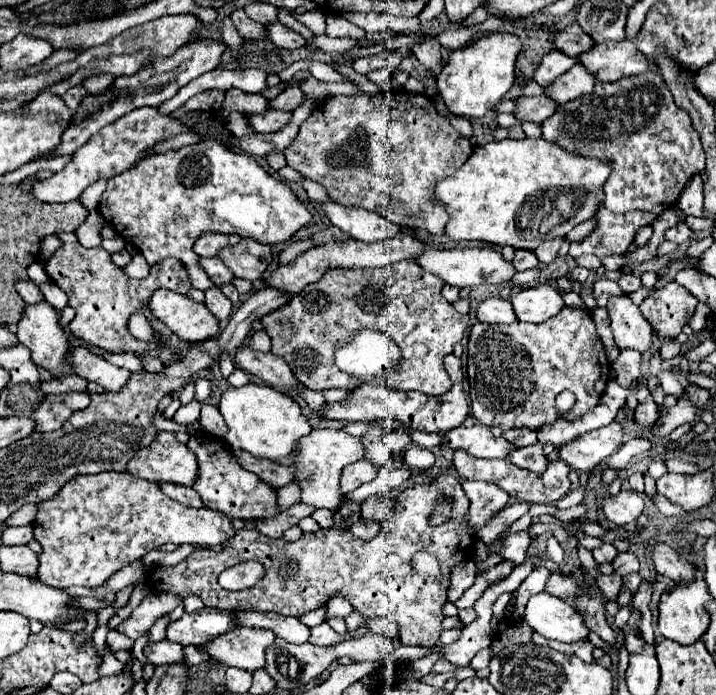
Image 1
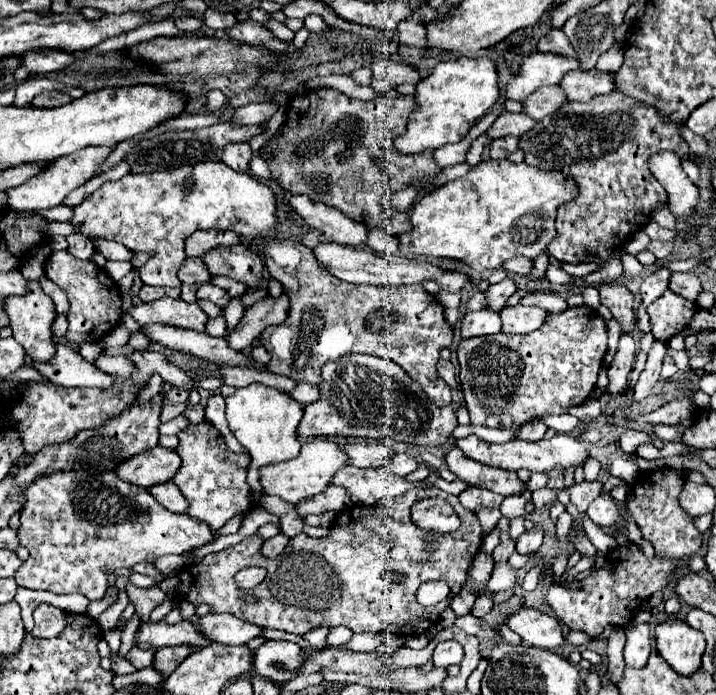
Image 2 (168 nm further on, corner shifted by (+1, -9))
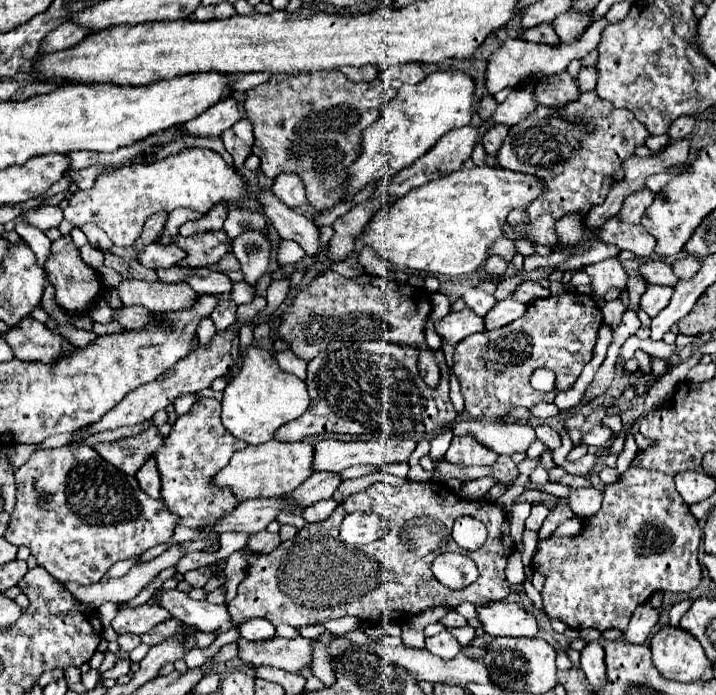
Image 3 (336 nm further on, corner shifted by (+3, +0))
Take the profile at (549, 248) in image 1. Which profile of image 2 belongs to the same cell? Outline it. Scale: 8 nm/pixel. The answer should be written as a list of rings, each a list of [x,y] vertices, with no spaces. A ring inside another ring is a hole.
[[[518,256],[518,258],[512,258],[504,264],[504,270],[512,272],[512,274],[520,274],[520,276],[528,276],[532,270],[534,270],[534,260],[532,258],[526,258],[526,256]]]

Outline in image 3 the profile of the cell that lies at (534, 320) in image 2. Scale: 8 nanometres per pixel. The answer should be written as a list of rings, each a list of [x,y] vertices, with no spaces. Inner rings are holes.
[[[502,299],[498,301],[484,317],[484,327],[486,331],[492,331],[492,329],[498,329],[498,327],[504,327],[508,323],[512,323],[514,319],[522,317],[526,313],[526,305],[524,303],[518,303],[514,299]]]

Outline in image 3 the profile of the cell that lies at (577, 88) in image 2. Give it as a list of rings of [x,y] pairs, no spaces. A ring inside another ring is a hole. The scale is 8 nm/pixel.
[[[566,71],[558,75],[550,75],[542,79],[534,87],[534,97],[538,105],[544,107],[564,107],[564,103],[572,103],[572,99],[580,97],[578,83]]]

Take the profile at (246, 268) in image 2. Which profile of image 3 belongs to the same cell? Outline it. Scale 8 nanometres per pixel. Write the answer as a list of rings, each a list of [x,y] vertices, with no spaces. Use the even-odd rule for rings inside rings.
[[[222,229],[200,233],[194,237],[174,235],[170,243],[186,253],[186,257],[176,267],[208,267],[218,263],[230,249],[228,235]]]

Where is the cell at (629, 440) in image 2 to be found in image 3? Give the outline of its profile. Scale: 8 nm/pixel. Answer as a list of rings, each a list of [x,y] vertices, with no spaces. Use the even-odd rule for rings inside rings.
[[[596,425],[596,427],[592,427],[588,433],[584,433],[584,435],[582,435],[580,443],[582,443],[582,445],[596,445],[596,447],[604,447],[604,445],[608,445],[608,443],[612,441],[612,435],[614,435],[614,433],[612,433],[608,427]]]

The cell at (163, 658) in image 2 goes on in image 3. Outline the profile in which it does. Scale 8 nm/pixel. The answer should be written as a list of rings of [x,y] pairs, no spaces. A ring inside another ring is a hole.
[[[166,619],[164,623],[158,623],[152,631],[148,631],[148,633],[144,633],[140,639],[142,639],[142,643],[146,643],[146,645],[158,645],[158,643],[162,643],[166,637],[172,637],[178,629],[180,629],[180,621],[178,619]]]

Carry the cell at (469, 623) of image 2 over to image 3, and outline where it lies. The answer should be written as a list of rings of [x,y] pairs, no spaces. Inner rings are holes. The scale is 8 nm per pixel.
[[[448,611],[448,613],[442,617],[440,623],[442,623],[444,627],[462,627],[462,625],[466,625],[466,619],[460,617],[456,611]]]

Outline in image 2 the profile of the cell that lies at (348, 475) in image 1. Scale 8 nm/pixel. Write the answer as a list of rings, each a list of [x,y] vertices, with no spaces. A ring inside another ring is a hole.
[[[330,484],[322,494],[314,496],[312,500],[304,500],[300,504],[296,504],[300,516],[308,516],[308,514],[320,514],[320,512],[340,512],[346,510],[352,504],[350,496],[346,496],[346,488],[338,488],[334,484]]]

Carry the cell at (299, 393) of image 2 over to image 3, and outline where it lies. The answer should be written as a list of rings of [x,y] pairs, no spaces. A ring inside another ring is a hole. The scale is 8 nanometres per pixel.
[[[290,349],[276,353],[276,361],[280,363],[280,367],[282,367],[286,373],[294,373],[294,375],[300,377],[300,379],[306,377],[306,361],[300,359],[300,357],[294,357],[294,355],[290,353]]]

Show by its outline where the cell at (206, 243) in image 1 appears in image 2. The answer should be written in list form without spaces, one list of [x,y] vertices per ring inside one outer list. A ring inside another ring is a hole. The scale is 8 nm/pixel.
[[[200,230],[200,232],[194,232],[186,240],[186,256],[202,258],[202,256],[206,256],[206,252],[210,252],[214,248],[220,248],[220,246],[236,246],[238,242],[240,242],[240,238],[234,236],[234,232]]]

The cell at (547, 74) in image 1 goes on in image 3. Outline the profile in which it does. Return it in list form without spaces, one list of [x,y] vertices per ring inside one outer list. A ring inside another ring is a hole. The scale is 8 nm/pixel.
[[[624,1],[624,3],[614,3],[610,7],[610,11],[606,13],[604,19],[600,19],[598,23],[594,23],[588,31],[596,31],[596,39],[592,39],[592,35],[582,35],[576,43],[572,45],[566,45],[566,43],[558,43],[558,45],[538,45],[538,43],[528,43],[528,41],[522,41],[522,39],[508,39],[502,43],[502,47],[490,55],[488,59],[488,65],[486,65],[486,89],[490,95],[496,95],[498,91],[506,89],[506,87],[518,87],[528,75],[536,73],[536,71],[542,71],[546,75],[554,75],[554,73],[560,73],[560,71],[566,71],[568,63],[572,59],[584,59],[592,49],[596,49],[596,45],[600,43],[600,35],[602,35],[602,29],[606,25],[606,21],[620,21],[628,15],[632,3],[630,1]]]

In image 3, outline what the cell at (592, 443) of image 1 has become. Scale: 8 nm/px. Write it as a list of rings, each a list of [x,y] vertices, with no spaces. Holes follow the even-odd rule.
[[[466,419],[458,421],[452,427],[454,435],[472,435],[488,449],[498,455],[514,455],[518,451],[526,451],[530,443],[536,439],[536,433],[530,425],[522,423],[502,423],[488,419]]]

